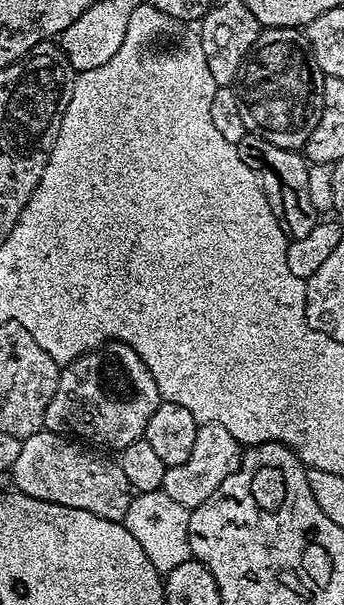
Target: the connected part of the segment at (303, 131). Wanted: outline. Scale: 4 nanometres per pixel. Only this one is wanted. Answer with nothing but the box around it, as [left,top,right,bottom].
[234,26,325,151]

